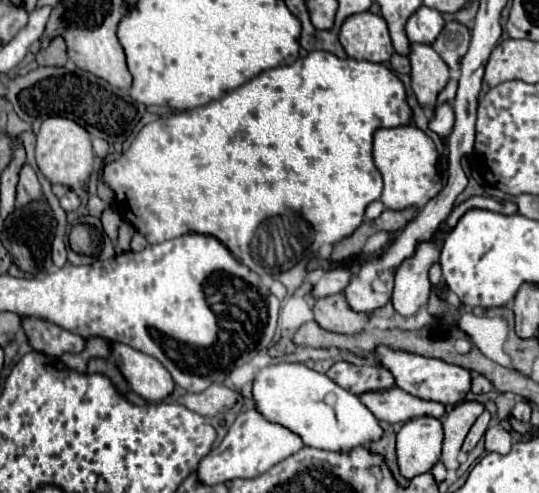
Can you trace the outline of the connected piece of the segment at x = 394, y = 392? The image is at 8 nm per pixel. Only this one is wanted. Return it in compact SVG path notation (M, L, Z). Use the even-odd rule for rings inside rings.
M398 387L384 389L384 393L362 393L360 401L372 411L378 421L388 423L406 423L420 415L430 415L438 419L444 415L444 405L418 399Z

